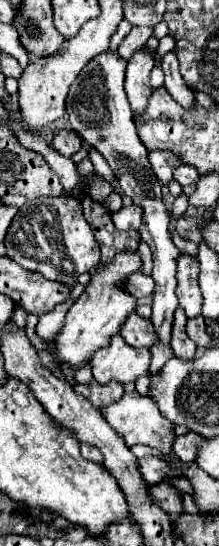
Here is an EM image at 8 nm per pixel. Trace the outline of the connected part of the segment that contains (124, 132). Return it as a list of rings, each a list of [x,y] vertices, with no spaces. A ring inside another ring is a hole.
[[[102,52],[94,56],[72,84],[66,98],[66,112],[74,132],[78,132],[88,146],[98,150],[106,158],[106,162],[116,174],[122,194],[130,196],[136,206],[144,208],[144,218],[138,232],[142,240],[148,242],[154,258],[152,278],[156,280],[156,288],[154,288],[154,302],[152,302],[152,324],[156,332],[160,332],[160,340],[156,348],[152,348],[150,372],[156,372],[166,360],[172,358],[172,348],[168,340],[170,340],[174,310],[178,308],[178,298],[174,290],[176,290],[176,260],[180,252],[174,246],[168,230],[170,218],[162,202],[162,184],[160,180],[156,180],[156,174],[152,172],[148,162],[148,150],[144,148],[144,144],[140,144],[140,138],[136,134],[134,116],[132,110],[128,108],[128,100],[124,94],[124,72],[126,72],[126,60],[122,56],[114,52]]]

